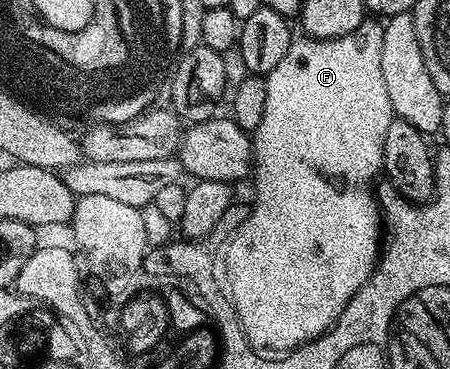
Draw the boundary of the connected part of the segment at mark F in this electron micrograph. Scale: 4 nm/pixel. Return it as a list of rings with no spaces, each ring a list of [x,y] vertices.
[[[365,19],[357,29],[350,35],[342,35],[335,37],[329,41],[320,41],[317,37],[309,37],[307,35],[293,40],[290,51],[286,51],[286,56],[278,62],[278,67],[274,67],[274,71],[266,74],[266,108],[262,111],[262,123],[258,123],[258,127],[251,134],[252,138],[252,159],[254,162],[254,178],[256,177],[256,202],[251,202],[248,210],[248,218],[246,223],[242,223],[237,227],[236,234],[229,237],[226,242],[226,248],[222,253],[222,281],[226,286],[227,296],[230,298],[232,306],[236,308],[236,314],[240,320],[240,328],[243,329],[245,337],[248,342],[252,344],[257,350],[260,351],[291,351],[299,349],[301,345],[306,344],[308,341],[313,341],[316,337],[321,337],[322,334],[328,332],[332,325],[342,315],[342,311],[346,307],[346,303],[350,303],[350,299],[362,286],[364,286],[370,279],[370,275],[376,269],[376,263],[380,256],[382,248],[382,214],[380,207],[376,203],[373,190],[370,186],[381,176],[384,160],[382,159],[382,147],[386,143],[386,127],[390,127],[393,119],[393,111],[390,107],[390,95],[386,95],[386,83],[382,80],[382,35],[384,34],[384,26],[379,20]]]

